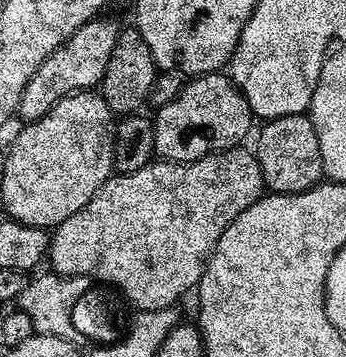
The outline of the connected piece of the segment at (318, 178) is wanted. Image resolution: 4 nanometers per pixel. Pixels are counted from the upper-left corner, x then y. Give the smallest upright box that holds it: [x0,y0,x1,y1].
[254,115,325,193]

